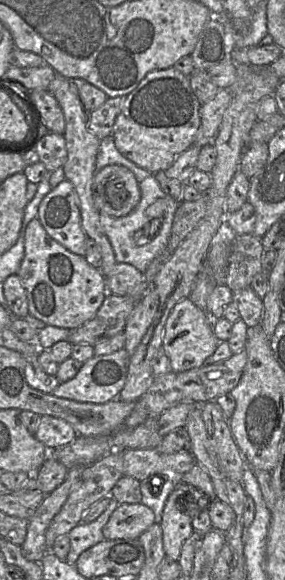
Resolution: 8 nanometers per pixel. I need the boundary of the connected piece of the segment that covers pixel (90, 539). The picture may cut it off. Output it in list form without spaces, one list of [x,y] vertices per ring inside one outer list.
[[[111,497],[107,508],[96,520],[90,523],[80,523],[68,533],[70,550],[65,559],[68,564],[75,564],[83,551],[105,540],[103,527],[118,505],[117,500]]]

